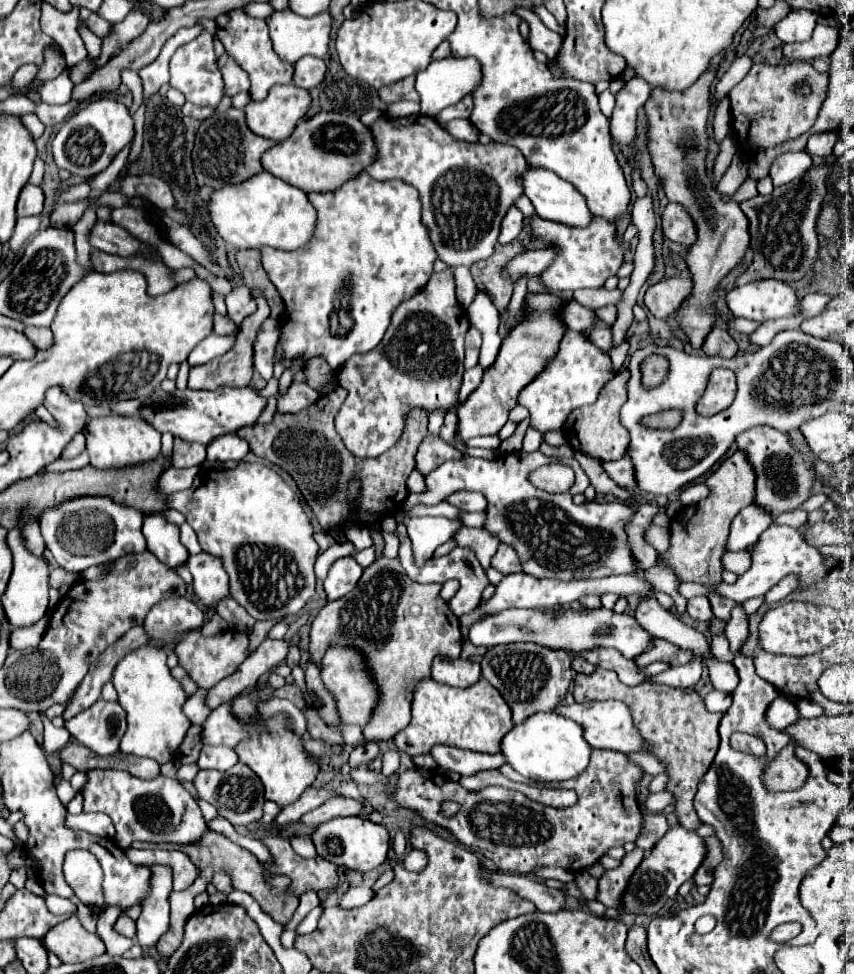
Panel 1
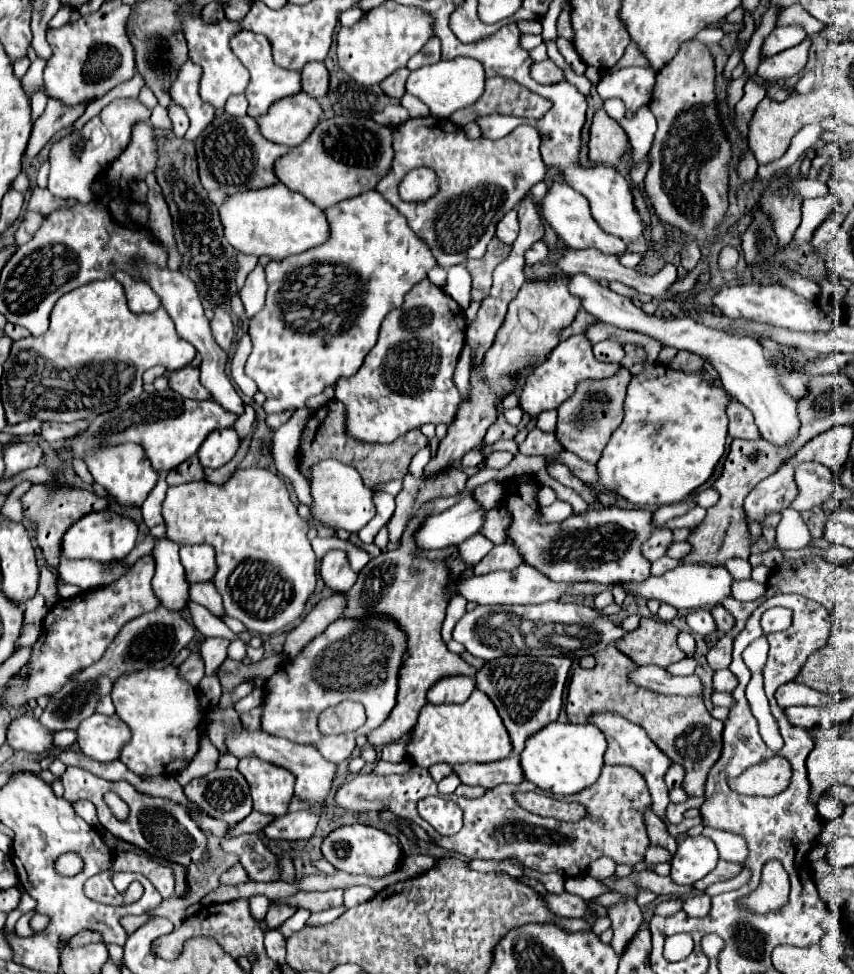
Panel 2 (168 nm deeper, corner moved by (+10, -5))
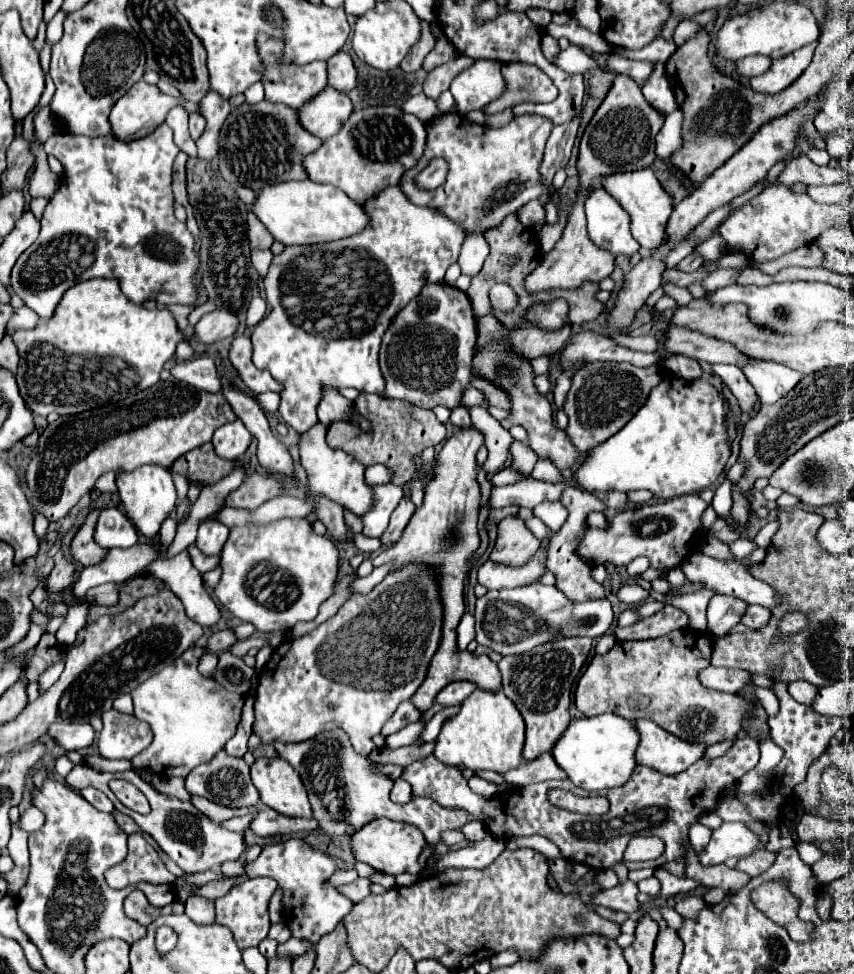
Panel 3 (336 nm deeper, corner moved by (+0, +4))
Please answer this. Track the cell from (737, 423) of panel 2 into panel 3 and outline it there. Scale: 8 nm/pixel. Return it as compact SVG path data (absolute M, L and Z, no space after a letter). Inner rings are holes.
M713 364L713 372L729 386L729 390L733 392L733 396L739 402L739 408L743 414L749 414L755 404L759 402L753 386L749 384L749 380L743 376L743 372L737 366L731 364Z

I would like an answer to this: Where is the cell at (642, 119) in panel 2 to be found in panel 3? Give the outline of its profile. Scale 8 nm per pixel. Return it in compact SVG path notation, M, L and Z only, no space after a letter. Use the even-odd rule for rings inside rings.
M657 64L657 72L649 76L649 84L643 88L645 100L663 116L669 116L677 110L677 102L673 96L673 90L669 88L669 82L665 80L665 66Z

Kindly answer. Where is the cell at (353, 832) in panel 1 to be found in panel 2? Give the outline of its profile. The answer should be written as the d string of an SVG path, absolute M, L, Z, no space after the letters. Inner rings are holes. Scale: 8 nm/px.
M363 823L343 825L331 831L325 837L321 851L323 851L323 857L339 871L345 871L351 875L369 875L369 877L391 875L393 871L399 869L399 863L403 859L403 851L401 851L401 843L397 835L391 835L387 831L375 829Z

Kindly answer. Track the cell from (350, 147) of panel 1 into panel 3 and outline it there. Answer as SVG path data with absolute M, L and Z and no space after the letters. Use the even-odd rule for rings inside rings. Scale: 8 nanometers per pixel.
M371 106L371 108L355 110L335 136L323 140L319 150L303 158L303 166L307 170L309 180L319 184L331 184L343 190L353 202L363 204L365 200L377 196L383 188L397 186L401 174L421 158L423 148L425 148L425 124L417 116L405 114L397 106Z

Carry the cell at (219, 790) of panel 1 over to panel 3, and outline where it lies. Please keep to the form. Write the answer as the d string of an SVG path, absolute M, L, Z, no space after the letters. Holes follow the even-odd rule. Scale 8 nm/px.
M219 752L209 762L199 764L193 772L189 772L189 776L185 778L185 788L189 794L205 796L207 800L213 800L215 804L221 804L227 808L243 808L243 806L249 808L259 804L259 792L251 782L249 766L245 764L243 758L233 758L233 756L227 756L225 752Z

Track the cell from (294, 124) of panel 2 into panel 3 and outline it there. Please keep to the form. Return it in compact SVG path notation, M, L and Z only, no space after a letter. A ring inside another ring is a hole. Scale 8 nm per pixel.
M327 86L297 110L297 118L299 124L309 134L325 140L333 136L337 128L341 128L341 124L349 118L351 112L353 112L351 100L339 90Z

